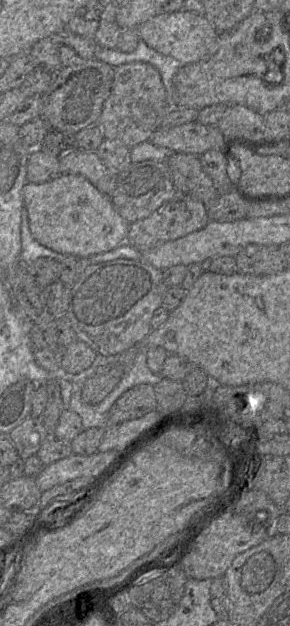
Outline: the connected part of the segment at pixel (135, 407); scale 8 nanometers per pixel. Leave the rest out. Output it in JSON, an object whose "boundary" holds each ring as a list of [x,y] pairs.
{"boundary":[[[137,384],[124,392],[109,412],[109,425],[141,417],[157,408],[154,385]]]}

